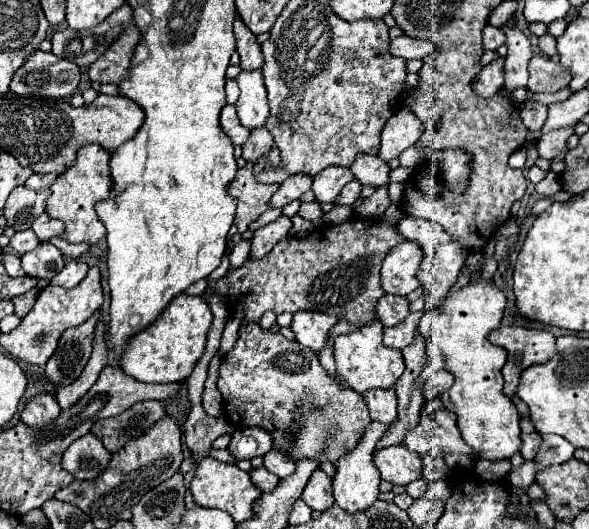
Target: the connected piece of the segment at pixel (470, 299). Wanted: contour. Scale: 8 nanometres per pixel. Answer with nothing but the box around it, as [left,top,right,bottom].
[431,277,521,459]

